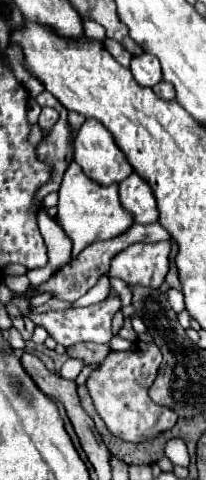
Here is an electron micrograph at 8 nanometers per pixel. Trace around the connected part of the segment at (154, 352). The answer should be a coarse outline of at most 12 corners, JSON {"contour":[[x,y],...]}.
{"contour":[[155,344],[111,352],[87,380],[117,438],[151,440],[177,414],[147,390],[161,366]]}

